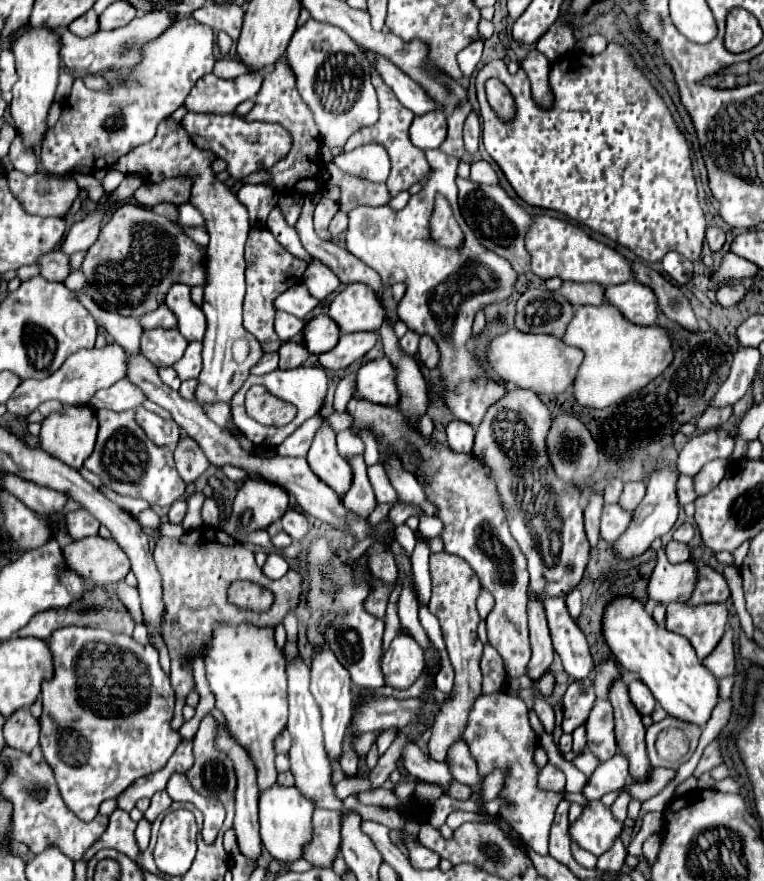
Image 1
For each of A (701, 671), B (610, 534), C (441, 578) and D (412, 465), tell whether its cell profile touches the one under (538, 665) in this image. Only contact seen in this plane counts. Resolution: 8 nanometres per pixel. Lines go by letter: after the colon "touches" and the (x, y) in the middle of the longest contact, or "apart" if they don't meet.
A: apart
B: apart
C: apart
D: touches (528, 632)

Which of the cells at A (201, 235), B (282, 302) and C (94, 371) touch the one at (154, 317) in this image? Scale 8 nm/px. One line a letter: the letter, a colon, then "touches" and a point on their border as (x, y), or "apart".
A: apart
B: apart
C: apart

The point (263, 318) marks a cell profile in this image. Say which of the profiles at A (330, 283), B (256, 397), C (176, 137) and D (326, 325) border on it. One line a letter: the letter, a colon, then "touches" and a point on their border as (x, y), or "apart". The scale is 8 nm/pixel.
A: touches (303, 273)
B: apart
C: touches (244, 295)
D: apart

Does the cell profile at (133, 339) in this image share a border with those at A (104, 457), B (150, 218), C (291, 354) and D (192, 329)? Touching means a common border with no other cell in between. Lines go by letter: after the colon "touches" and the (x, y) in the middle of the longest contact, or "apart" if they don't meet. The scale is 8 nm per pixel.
A: apart
B: touches (107, 310)
C: apart
D: apart

